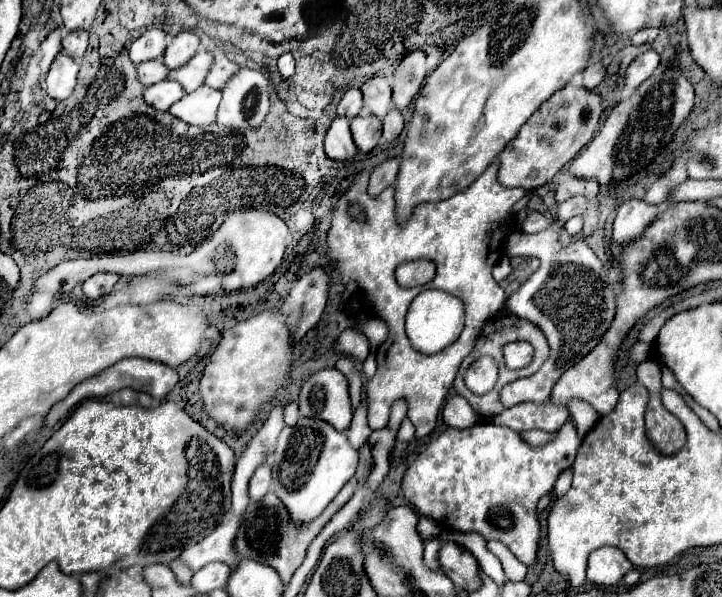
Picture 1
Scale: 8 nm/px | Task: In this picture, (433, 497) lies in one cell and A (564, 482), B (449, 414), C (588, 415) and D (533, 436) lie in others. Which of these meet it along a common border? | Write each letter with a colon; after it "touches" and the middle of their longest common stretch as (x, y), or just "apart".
A: touches (558, 476)
B: touches (464, 427)
C: touches (575, 428)
D: touches (531, 443)

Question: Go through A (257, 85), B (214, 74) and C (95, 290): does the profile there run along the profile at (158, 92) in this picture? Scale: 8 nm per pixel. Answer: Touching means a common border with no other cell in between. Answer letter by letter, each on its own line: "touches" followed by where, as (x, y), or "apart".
A: apart
B: apart
C: apart

